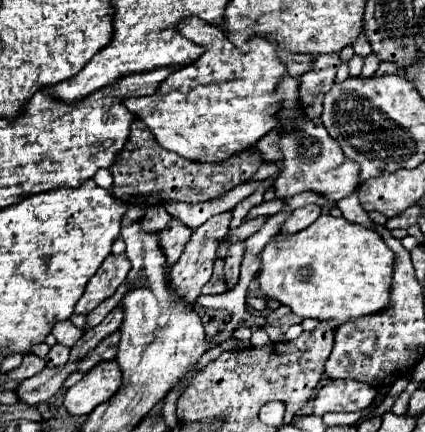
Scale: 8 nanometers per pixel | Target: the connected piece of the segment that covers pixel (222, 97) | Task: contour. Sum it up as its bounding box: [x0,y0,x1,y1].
[124,16,286,162]

